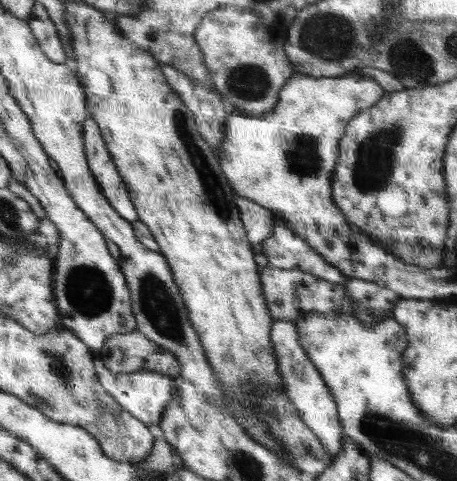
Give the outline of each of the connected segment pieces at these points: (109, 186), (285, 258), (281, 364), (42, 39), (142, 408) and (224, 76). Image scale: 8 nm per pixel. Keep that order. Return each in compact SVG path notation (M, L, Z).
M91 116L83 122L83 138L86 140L86 153L90 160L91 173L98 180L108 202L125 219L134 224L139 220L135 203L130 200L126 184L112 161L112 155L106 148L102 131Z
M276 226L272 236L262 242L262 255L271 267L300 269L335 284L343 284L350 279L332 263L324 260L300 235L284 226Z
M276 319L273 321L270 331L270 342L272 350L276 354L278 374L282 376L283 391L287 394L292 405L300 412L300 419L312 430L320 440L321 446L335 457L342 449L344 434L337 413L336 401L331 390L320 376L320 372L304 351L304 347L298 341L298 329L292 321Z
M36 6L36 14L32 14L29 23L31 30L38 39L39 46L43 49L43 53L52 62L60 64L66 62L66 53L64 53L64 46L60 41L58 29L50 19L46 8Z
M101 363L96 365L95 370L98 372L99 382L103 385L104 390L115 398L116 402L124 407L124 410L147 423L152 429L158 427L168 402L172 400L174 385L172 385L171 377L148 370L132 374L114 374Z
M223 6L208 12L194 31L194 38L204 55L204 64L215 88L222 98L235 106L235 111L245 115L262 115L272 110L279 99L280 90L296 73L284 50L284 34L271 24L261 21L256 14L234 6Z

